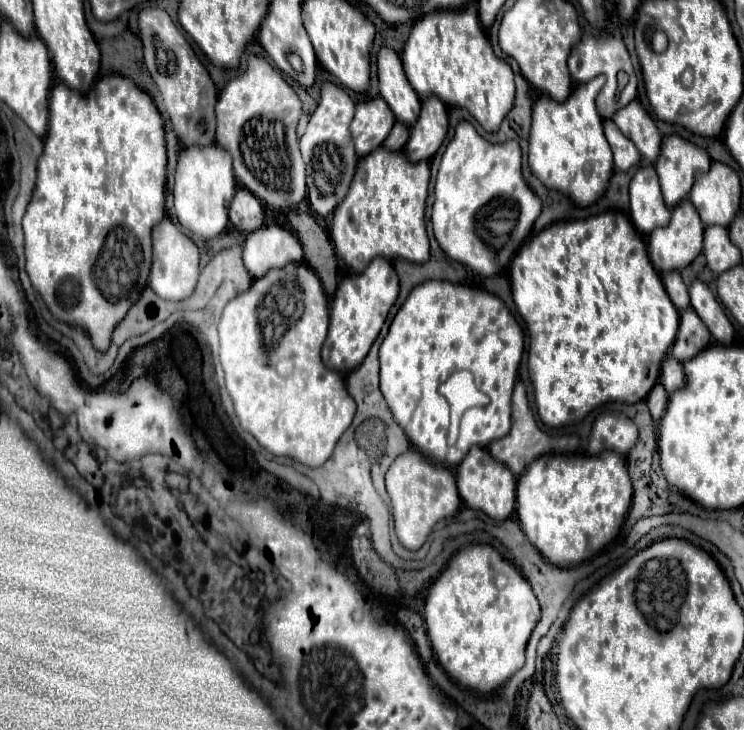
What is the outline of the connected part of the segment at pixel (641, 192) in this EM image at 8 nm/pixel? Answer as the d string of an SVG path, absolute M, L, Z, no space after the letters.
M641 166L629 186L631 222L641 234L649 234L661 224L669 224L671 210L665 204L653 166Z

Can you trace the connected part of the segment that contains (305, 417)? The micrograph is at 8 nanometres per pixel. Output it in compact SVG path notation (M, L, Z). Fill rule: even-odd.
M305 262L289 264L289 268L273 268L253 280L249 290L227 302L219 322L219 358L241 428L253 434L271 454L289 456L311 468L327 462L357 412L343 376L321 362L327 326L329 304L323 284ZM285 276L301 276L305 312L301 312L301 320L297 320L293 328L285 328L285 334L269 348L269 342L261 336L261 324L257 324L257 304L261 304L265 288L277 284L277 280L285 280Z

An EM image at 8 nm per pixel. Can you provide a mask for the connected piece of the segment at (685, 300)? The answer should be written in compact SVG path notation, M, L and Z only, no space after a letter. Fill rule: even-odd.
M677 270L673 272L663 272L661 274L663 278L663 284L665 284L665 290L671 298L671 302L681 310L681 308L687 308L689 306L689 294L687 294L687 286L683 284L681 280L681 274Z

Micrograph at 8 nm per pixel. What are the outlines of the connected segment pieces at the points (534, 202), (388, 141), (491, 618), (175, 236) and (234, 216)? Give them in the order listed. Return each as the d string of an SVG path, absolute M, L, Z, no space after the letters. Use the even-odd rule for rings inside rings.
M459 122L453 140L447 144L441 160L441 168L435 180L435 202L431 212L431 224L435 238L443 252L471 268L481 276L495 276L509 266L521 242L531 234L535 218L541 214L539 196L527 186L523 178L523 152L517 140L503 144L487 142L471 122Z
M397 122L393 126L393 130L389 132L389 136L385 138L385 148L393 148L393 150L403 150L403 146L409 140L409 126L403 122Z
M467 544L453 552L447 568L431 584L425 600L427 636L439 664L457 682L483 694L503 686L505 680L509 680L521 668L521 664L525 664L525 644L537 620L539 604L533 596L533 590L529 588L529 582L489 544Z
M165 216L155 228L153 228L153 264L149 274L149 286L165 300L185 300L195 290L199 276L199 250L195 242L179 230L171 222L169 216Z
M237 188L229 206L229 220L241 232L253 232L263 224L263 206L247 188Z

